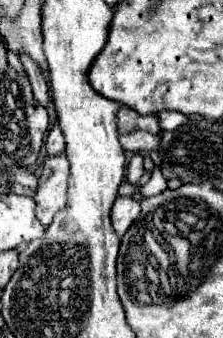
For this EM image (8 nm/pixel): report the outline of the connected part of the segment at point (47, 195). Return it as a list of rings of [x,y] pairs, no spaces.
[[[66,154],[48,158],[44,162],[42,174],[38,178],[36,190],[36,218],[40,218],[42,226],[48,226],[56,212],[66,208],[66,186],[68,186],[68,158]]]

